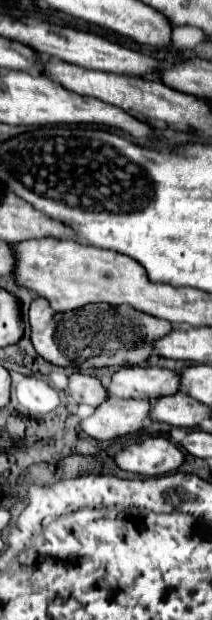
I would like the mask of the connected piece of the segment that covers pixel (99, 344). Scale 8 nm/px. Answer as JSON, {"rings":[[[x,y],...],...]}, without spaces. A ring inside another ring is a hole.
{"rings":[[[36,298],[30,306],[30,328],[32,328],[32,344],[36,352],[50,364],[56,366],[74,366],[82,370],[94,370],[104,366],[136,366],[150,358],[154,352],[154,342],[160,336],[166,336],[172,330],[172,324],[160,318],[154,318],[150,314],[144,314],[140,310],[134,310],[128,304],[122,306],[110,306],[110,304],[90,304],[90,312],[80,308],[72,312],[62,312],[62,316],[54,310],[50,310],[50,304],[46,298]]]}

